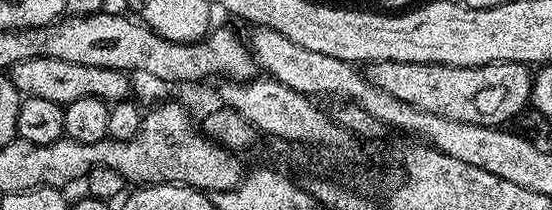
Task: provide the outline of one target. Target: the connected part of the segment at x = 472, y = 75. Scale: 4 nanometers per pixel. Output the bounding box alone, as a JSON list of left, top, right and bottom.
[367,62,534,128]

